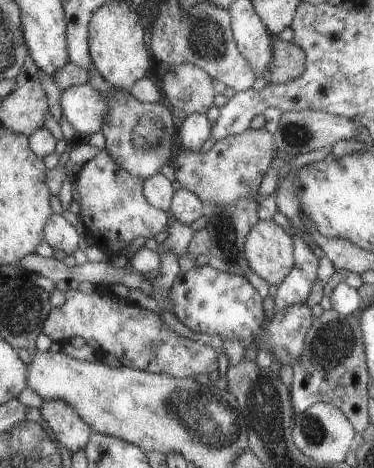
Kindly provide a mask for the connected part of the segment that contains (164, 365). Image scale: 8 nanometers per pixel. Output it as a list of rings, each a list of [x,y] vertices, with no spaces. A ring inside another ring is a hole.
[[[68,289],[64,296],[63,305],[52,307],[50,316],[43,325],[43,334],[51,342],[68,342],[76,336],[81,337],[92,350],[114,355],[121,362],[121,366],[146,373],[165,374],[173,378],[215,375],[215,351],[177,335],[153,311],[94,292],[85,295],[81,291]]]

